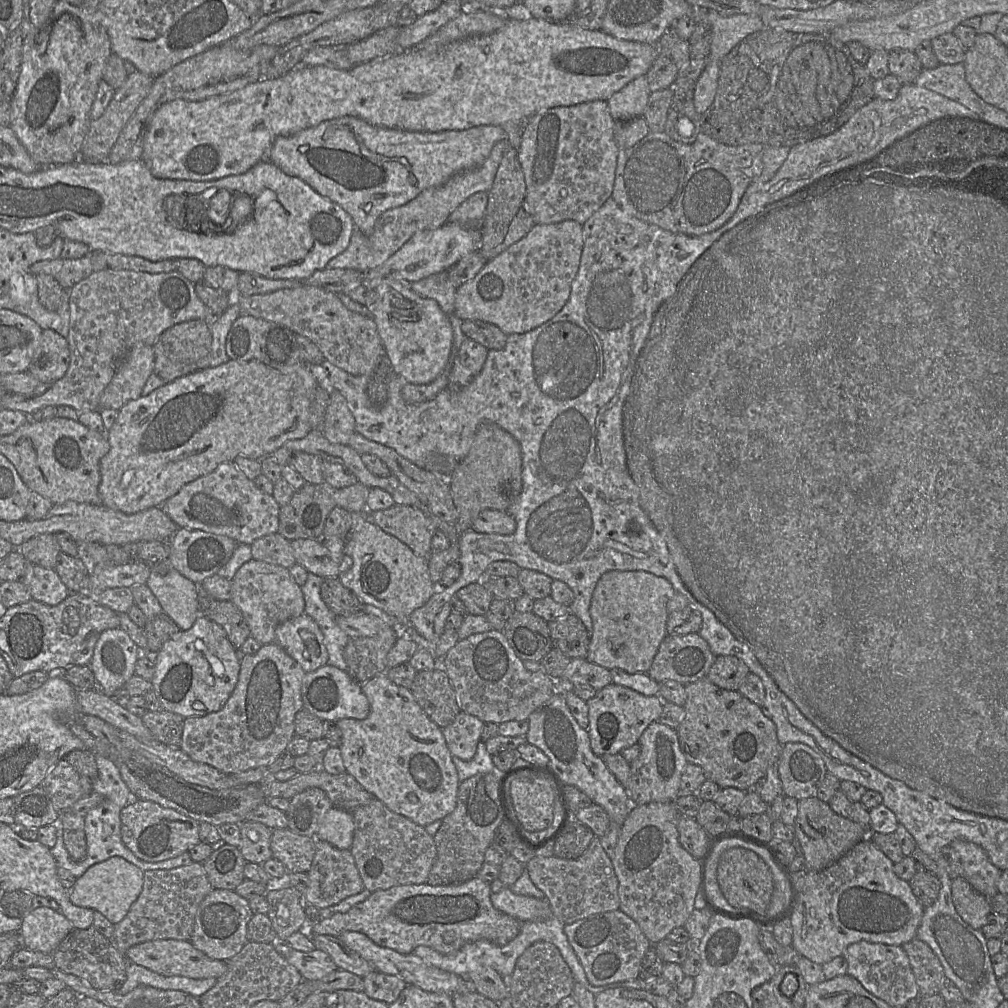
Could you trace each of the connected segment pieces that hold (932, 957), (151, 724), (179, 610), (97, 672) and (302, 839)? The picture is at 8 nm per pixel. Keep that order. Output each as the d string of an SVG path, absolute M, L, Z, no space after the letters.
M917 938L901 947L908 956L920 996L939 993L945 975L940 961L932 949Z
M148 711L141 719L156 740L170 747L180 747L183 716L168 711Z
M168 559L152 564L146 586L158 600L162 612L181 631L189 630L199 616L199 585L173 569Z
M119 627L103 631L89 664L98 689L114 698L117 691L134 675L140 654L136 644Z
M289 828L274 829L270 847L274 859L283 863L289 873L307 873L315 856L315 837L294 833Z

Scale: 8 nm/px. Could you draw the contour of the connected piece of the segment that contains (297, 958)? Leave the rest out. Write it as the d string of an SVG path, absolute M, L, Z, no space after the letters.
M280 940L273 945L277 952L300 972L305 981L320 980L338 969L332 958L320 949L302 952L291 948Z

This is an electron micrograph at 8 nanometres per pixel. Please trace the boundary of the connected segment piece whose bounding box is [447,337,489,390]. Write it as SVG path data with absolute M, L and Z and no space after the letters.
M466 338L454 358L447 388L457 390L467 386L481 372L488 349L471 338Z

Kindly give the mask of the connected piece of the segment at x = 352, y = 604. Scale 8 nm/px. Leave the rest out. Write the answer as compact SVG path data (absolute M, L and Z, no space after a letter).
M339 577L324 579L321 585L321 598L336 616L349 617L365 613L366 604L345 587Z

